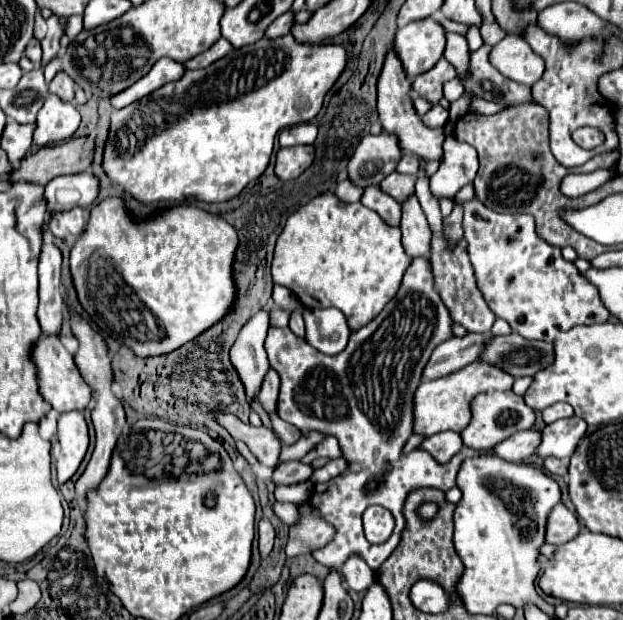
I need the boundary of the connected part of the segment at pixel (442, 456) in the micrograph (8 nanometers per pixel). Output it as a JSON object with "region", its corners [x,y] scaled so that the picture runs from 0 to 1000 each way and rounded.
{"region":[[[703,697],[700,703],[687,703],[671,723],[687,726],[703,745],[719,745],[732,729],[738,729],[742,719],[745,716],[735,697]]]}

